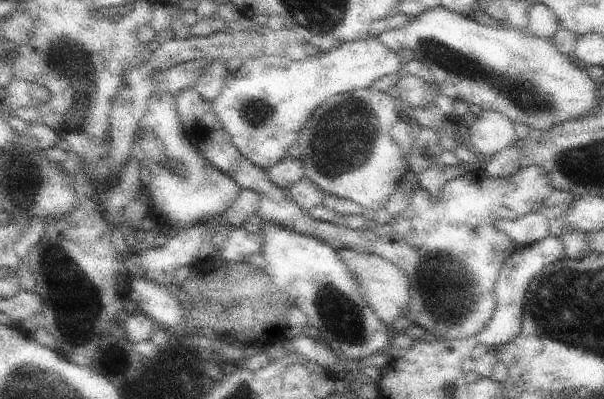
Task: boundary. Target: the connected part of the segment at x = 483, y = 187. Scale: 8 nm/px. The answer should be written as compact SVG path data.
M183 89L175 95L175 107L179 113L179 119L185 127L185 133L189 135L189 139L197 145L197 149L219 169L225 171L241 189L249 189L261 195L259 199L259 211L257 217L261 219L269 219L275 223L281 223L283 227L289 227L293 231L299 231L303 235L311 235L323 243L327 243L329 247L333 247L335 251L339 249L353 249L359 253L367 253L367 255L381 255L385 259L389 259L393 265L397 265L405 277L409 279L409 309L407 309L407 319L419 327L423 327L427 333L437 335L437 339L467 339L467 337L477 337L487 323L493 317L495 305L497 305L497 297L495 297L495 281L497 275L505 263L505 259L513 253L515 249L515 241L507 235L501 233L497 229L497 221L507 219L507 221L517 221L519 217L525 217L529 213L537 213L543 203L547 201L547 197L555 191L547 171L543 171L537 165L519 169L513 177L507 179L497 179L487 175L487 171L477 169L465 175L459 175L457 179L445 183L445 187L441 189L441 195L437 199L431 199L427 189L417 187L415 195L409 203L409 207L393 219L393 223L381 227L377 225L375 229L351 229L351 227L341 227L341 225L333 225L333 223L325 223L315 219L309 211L303 211L293 199L291 195L277 187L269 175L265 173L265 169L253 165L249 159L245 159L245 155L241 155L241 151L231 143L231 137L227 135L225 127L221 125L221 121L217 119L213 105L209 101L205 101L195 89Z

